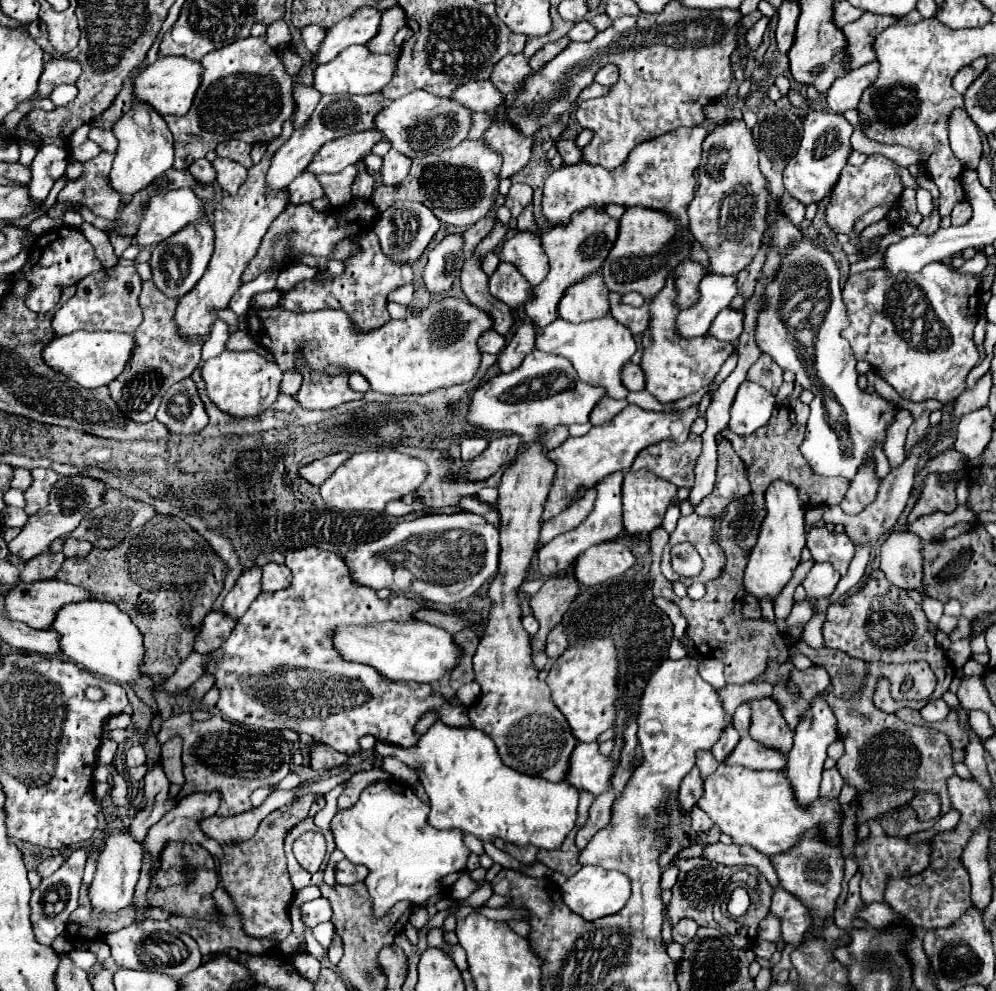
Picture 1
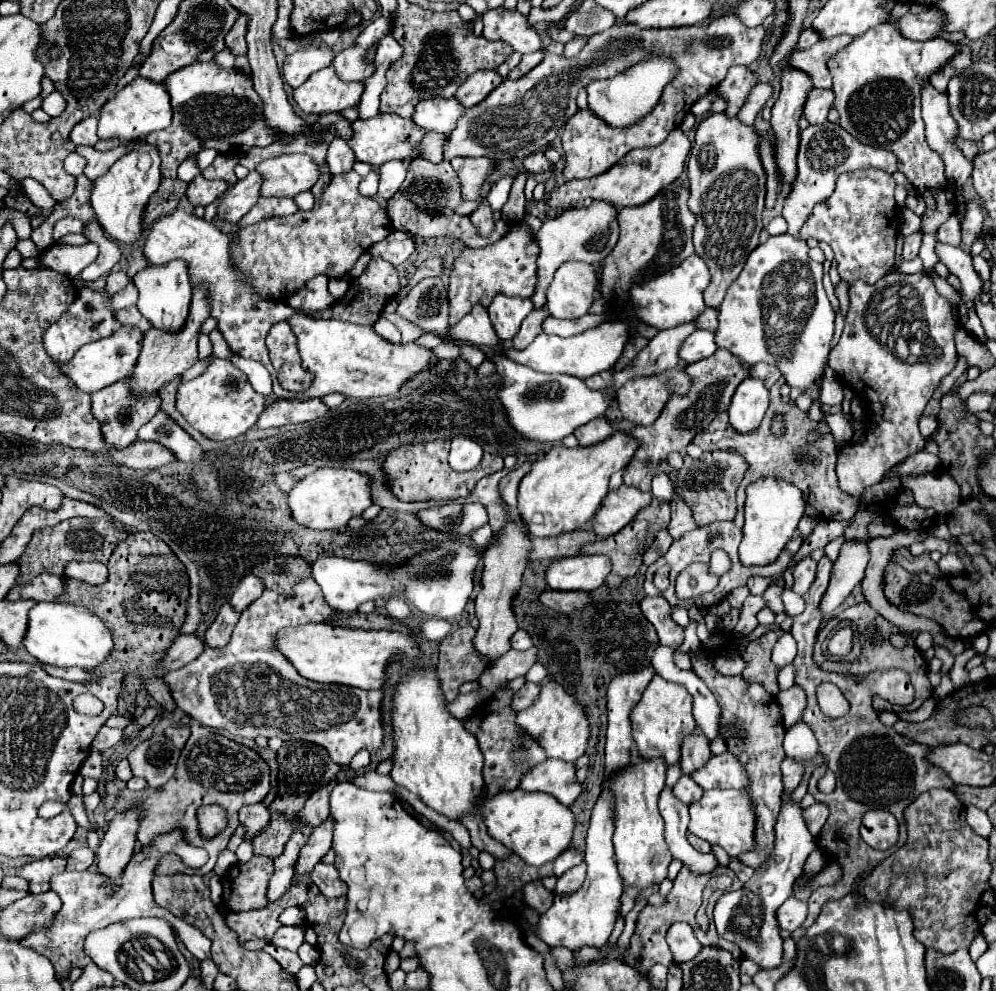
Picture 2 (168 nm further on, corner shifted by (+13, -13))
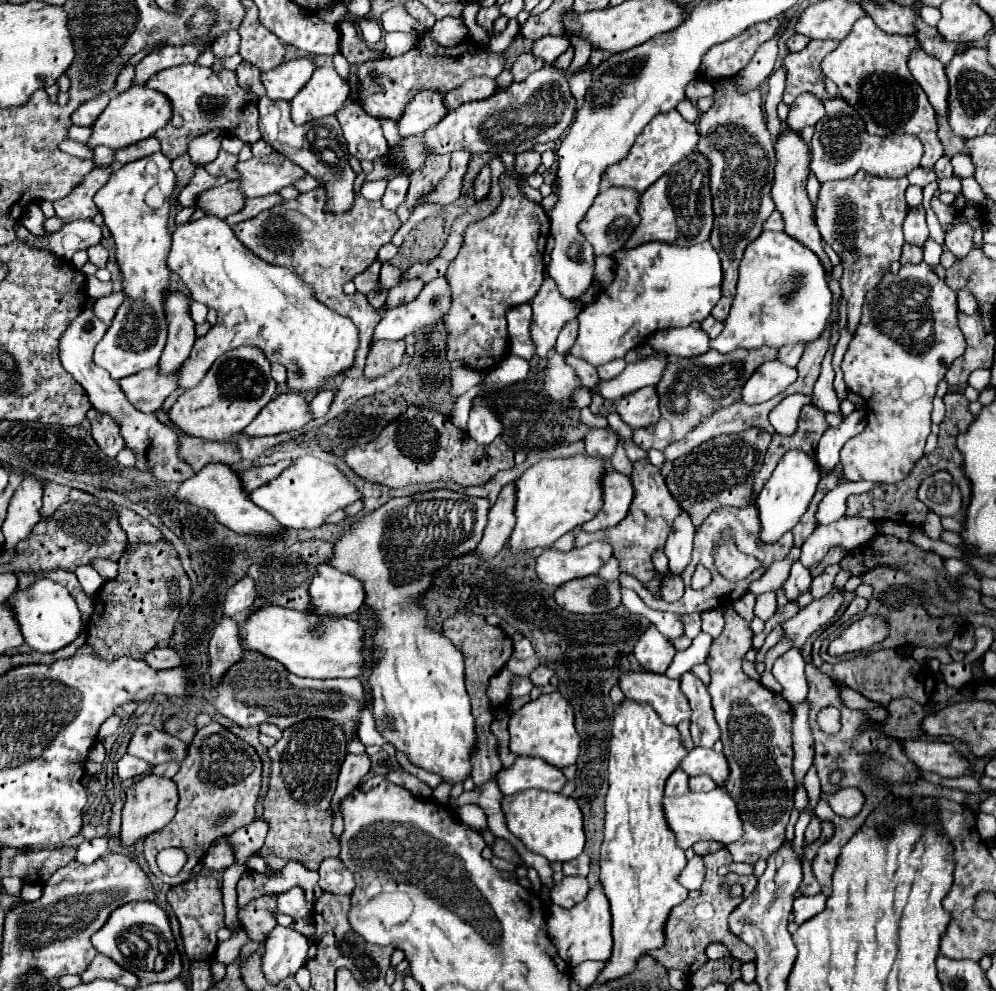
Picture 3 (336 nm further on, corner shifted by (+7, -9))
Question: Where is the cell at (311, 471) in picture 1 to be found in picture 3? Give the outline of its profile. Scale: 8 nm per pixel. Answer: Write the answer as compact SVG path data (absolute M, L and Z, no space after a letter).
M278 461L278 463L272 463L272 465L242 469L242 471L238 471L238 477L240 477L240 481L242 481L244 491L250 493L252 489L258 489L260 485L264 485L264 483L268 483L270 479L274 479L276 475L280 475L286 465L292 465L292 461Z

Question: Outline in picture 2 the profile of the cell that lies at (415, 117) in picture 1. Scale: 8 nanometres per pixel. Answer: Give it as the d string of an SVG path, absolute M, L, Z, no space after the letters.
M378 113L372 119L356 119L352 123L354 135L348 141L348 145L352 147L352 151L356 153L356 161L364 161L370 165L382 165L386 161L398 159L398 161L414 161L420 155L414 151L422 137L426 135L426 129L418 129L418 125L414 125L414 121L398 117L396 113Z

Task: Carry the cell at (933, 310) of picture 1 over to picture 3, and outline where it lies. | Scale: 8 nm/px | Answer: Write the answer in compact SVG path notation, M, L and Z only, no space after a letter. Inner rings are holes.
M924 261L916 265L904 265L898 273L886 273L882 281L868 293L856 337L850 341L850 347L842 361L844 383L848 391L860 395L866 401L864 431L846 441L840 451L840 461L844 463L848 481L898 483L904 481L918 459L922 459L924 443L930 435L930 411L932 399L936 395L936 385L944 379L952 361L958 359L966 349L956 313L956 293L948 289L948 285L938 279L934 269ZM910 325L932 325L932 333L924 341L914 341L910 335Z

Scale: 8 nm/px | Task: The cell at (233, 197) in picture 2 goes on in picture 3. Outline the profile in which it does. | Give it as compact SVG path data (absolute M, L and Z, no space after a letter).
M228 181L224 187L214 187L196 199L196 207L206 215L214 215L226 219L232 213L238 213L244 207L244 195L238 191L236 181Z

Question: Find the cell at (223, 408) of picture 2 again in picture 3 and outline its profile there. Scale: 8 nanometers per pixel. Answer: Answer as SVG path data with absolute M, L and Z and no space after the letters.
M236 347L222 353L206 377L190 391L184 391L168 411L168 419L190 437L208 441L226 441L238 433L262 411L276 395L276 381L270 375L270 363L260 347Z

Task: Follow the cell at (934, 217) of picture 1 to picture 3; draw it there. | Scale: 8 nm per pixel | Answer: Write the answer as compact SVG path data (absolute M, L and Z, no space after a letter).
M904 245L902 249L902 257L900 257L900 263L906 265L906 263L920 263L922 261L922 249L916 247L916 245Z

